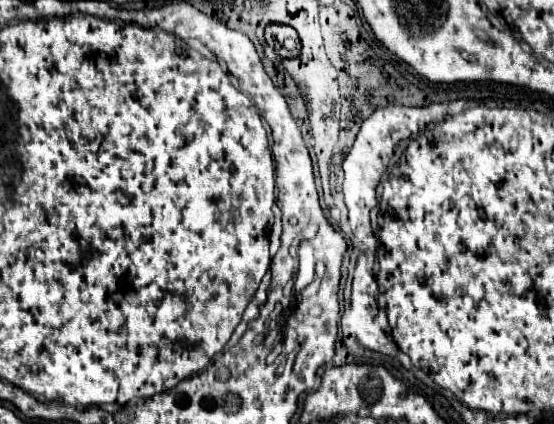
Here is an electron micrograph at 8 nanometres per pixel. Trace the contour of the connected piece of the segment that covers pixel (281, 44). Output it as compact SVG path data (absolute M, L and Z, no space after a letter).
M269 24L265 28L265 42L267 46L271 46L275 50L275 54L279 54L281 58L289 58L289 56L297 56L291 54L289 50L289 40L299 40L297 32L285 24Z

